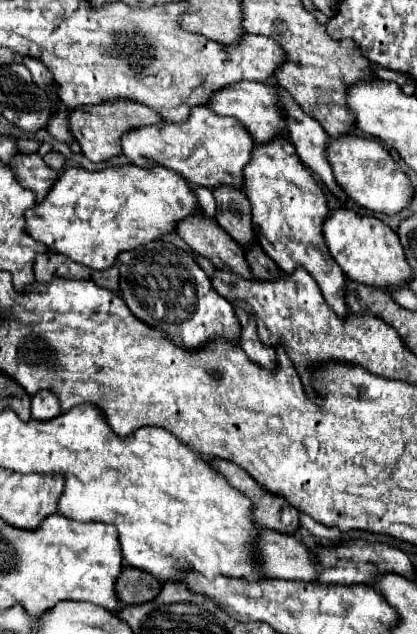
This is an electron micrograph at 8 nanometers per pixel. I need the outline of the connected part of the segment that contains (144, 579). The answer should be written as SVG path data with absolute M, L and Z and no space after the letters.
M124 568L116 584L116 592L122 604L150 602L160 594L160 590L162 590L162 582L158 578L152 578L152 574L136 568Z

